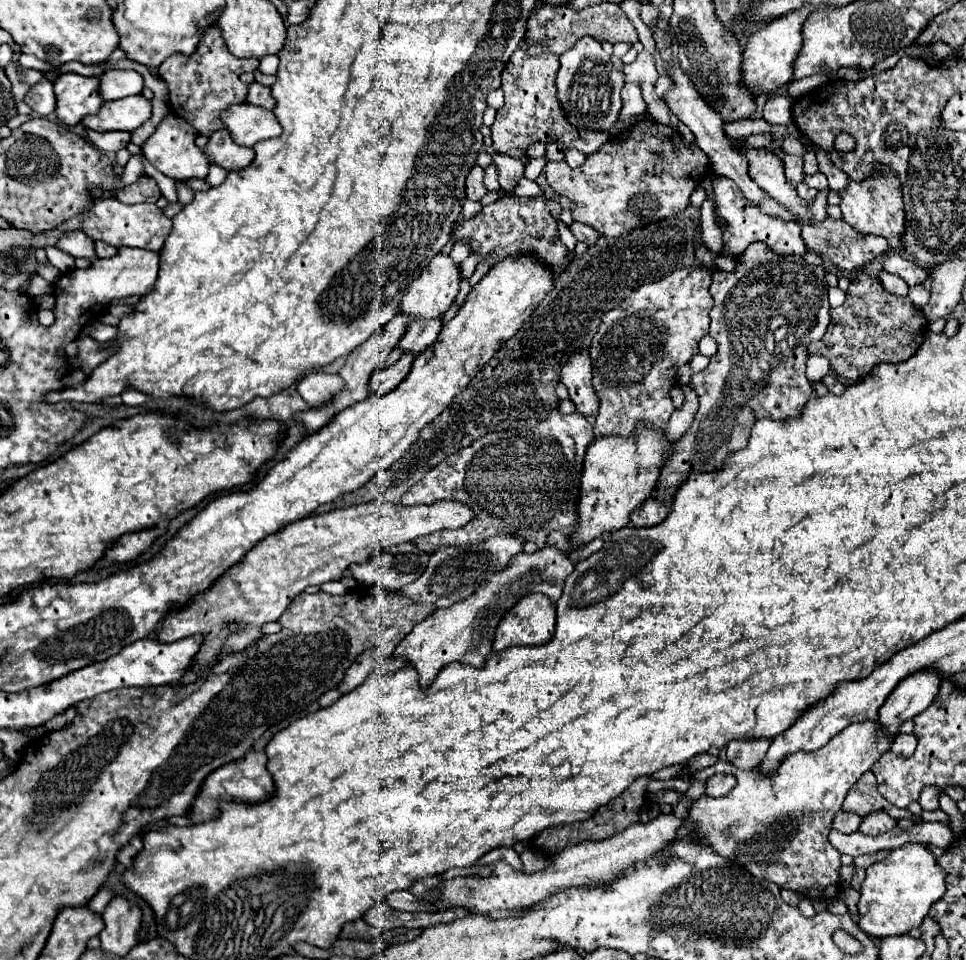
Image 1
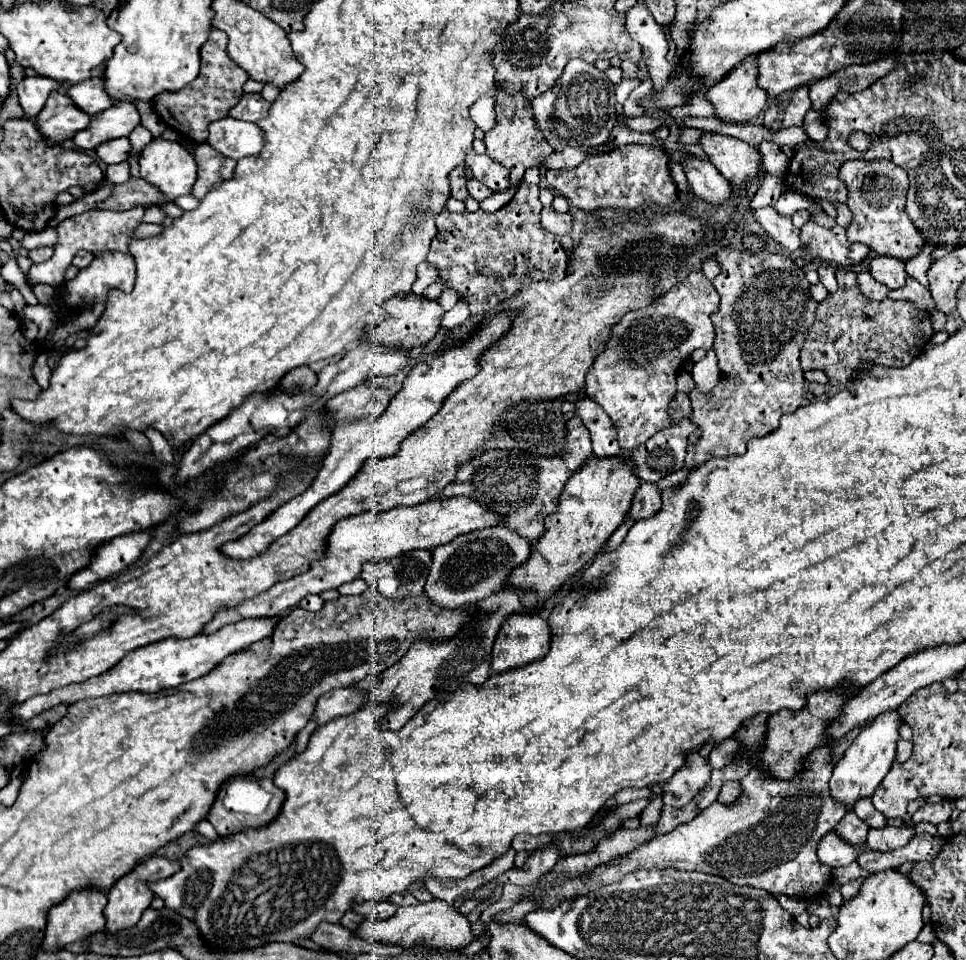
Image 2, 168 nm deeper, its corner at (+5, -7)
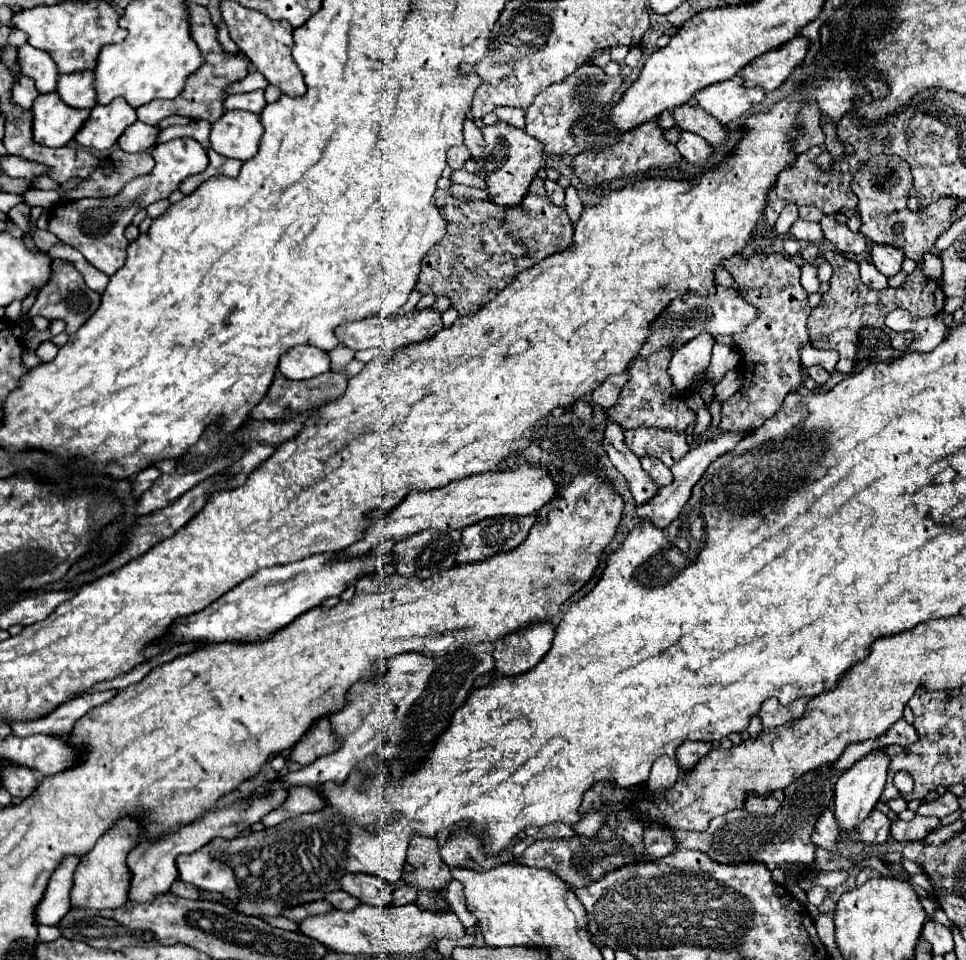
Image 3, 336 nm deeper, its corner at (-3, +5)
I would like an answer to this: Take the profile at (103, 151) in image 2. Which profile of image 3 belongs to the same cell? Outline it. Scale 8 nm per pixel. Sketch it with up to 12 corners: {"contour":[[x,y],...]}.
{"contour":[[135,124],[119,136],[125,152],[149,150],[159,128]]}

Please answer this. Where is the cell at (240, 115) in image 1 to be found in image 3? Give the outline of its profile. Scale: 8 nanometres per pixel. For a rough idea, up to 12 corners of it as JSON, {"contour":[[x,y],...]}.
{"contour":[[227,110],[211,128],[211,148],[241,162],[259,150],[259,116]]}

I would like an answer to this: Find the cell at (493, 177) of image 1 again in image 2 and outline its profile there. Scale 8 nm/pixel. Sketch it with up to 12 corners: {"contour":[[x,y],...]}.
{"contour":[[467,182],[469,192],[477,202],[493,194],[485,184]]}

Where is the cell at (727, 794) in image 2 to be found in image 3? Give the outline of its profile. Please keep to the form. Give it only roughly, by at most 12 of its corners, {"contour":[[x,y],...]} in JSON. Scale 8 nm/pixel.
{"contour":[[783,792],[771,796],[747,796],[745,810],[773,814],[783,800]]}

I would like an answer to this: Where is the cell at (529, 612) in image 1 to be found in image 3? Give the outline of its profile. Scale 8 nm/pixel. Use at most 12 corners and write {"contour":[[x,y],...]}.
{"contour":[[539,622],[495,646],[505,676],[531,670],[551,648],[555,626]]}

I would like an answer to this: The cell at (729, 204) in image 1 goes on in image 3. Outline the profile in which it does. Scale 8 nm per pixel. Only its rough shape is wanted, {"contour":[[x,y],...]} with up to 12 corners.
{"contour":[[681,132],[675,146],[693,164],[705,164],[713,148],[693,132]]}

